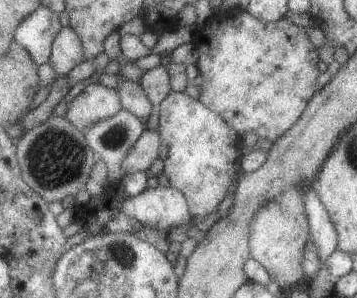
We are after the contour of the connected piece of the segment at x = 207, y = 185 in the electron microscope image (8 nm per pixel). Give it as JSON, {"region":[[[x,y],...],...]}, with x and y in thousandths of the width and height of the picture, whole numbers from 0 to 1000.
{"region":[[[479,309],[448,352],[451,534],[476,624],[510,641],[538,728],[608,705],[647,621],[678,587],[675,463],[611,383],[527,312]]]}

